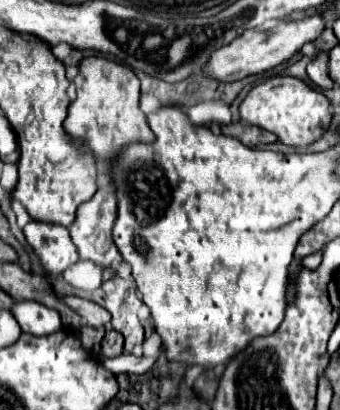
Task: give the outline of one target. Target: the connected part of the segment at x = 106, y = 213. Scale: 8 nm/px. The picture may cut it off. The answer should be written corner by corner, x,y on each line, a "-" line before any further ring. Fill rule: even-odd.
110,184
98,188
98,192
92,196
92,200
80,204
78,212
76,212
76,220
74,224
70,226
70,236
72,236
72,242
76,244
78,248
78,254
80,258
86,258
86,260
92,260
100,266
110,266
112,262
116,260
122,260
118,248
114,246
112,238
110,238
110,230
114,226
114,220
116,220
116,198
114,198
114,188

